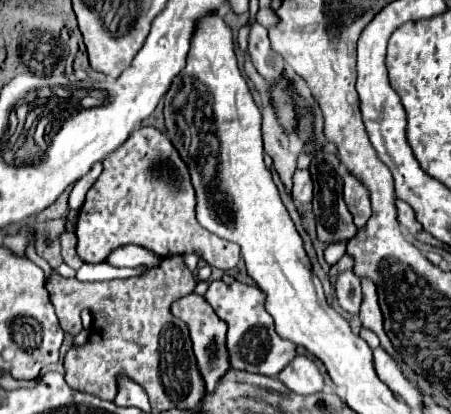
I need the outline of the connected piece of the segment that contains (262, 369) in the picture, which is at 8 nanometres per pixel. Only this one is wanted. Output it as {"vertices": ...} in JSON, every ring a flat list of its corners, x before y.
{"vertices":[[215,280,209,284,205,300,213,306,217,316,229,324,227,352,231,368,263,376,277,376,291,362,291,358,295,356,295,344,277,336,273,318,265,312,263,306,265,296,257,286,247,286,238,281,227,284,223,280]]}

